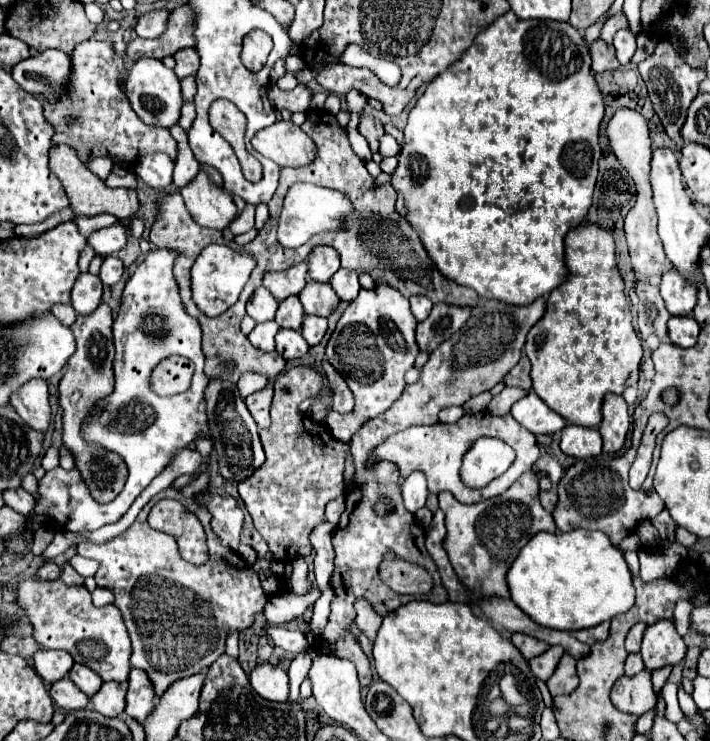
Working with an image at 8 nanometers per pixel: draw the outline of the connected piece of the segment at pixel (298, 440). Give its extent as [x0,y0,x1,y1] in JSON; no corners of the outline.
[239,367,347,561]

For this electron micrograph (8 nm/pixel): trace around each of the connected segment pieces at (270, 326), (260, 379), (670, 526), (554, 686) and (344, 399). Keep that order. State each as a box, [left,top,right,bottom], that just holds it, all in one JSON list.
[[247,321,279,351],[237,373,267,399],[651,509,677,541],[547,655,579,695],[323,359,353,413]]

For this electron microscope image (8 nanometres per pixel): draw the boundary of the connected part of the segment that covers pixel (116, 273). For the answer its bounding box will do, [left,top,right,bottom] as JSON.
[99,255,123,285]

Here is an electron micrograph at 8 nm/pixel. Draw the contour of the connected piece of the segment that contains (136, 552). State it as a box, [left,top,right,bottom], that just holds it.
[77,487,265,697]

